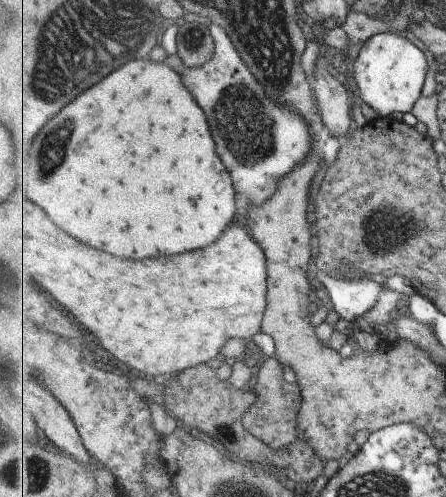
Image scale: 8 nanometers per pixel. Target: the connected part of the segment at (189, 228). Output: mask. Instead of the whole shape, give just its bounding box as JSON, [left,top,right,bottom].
[30,59,237,259]

